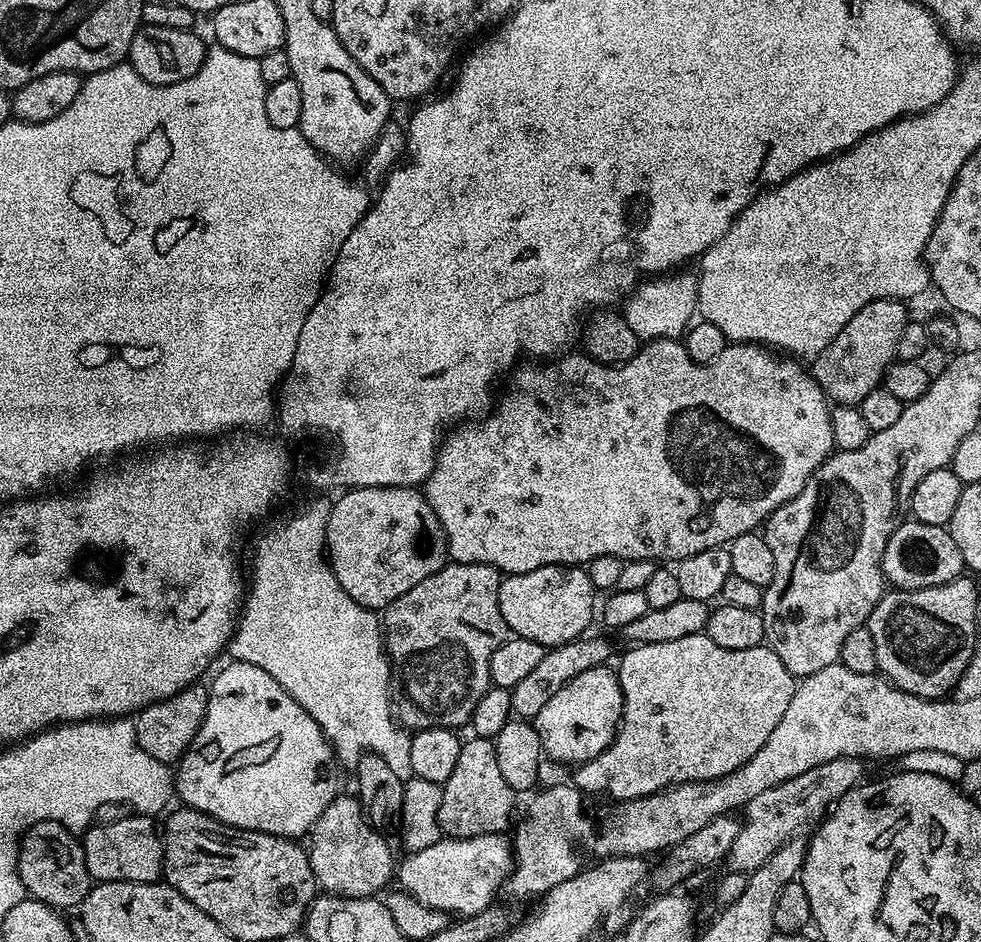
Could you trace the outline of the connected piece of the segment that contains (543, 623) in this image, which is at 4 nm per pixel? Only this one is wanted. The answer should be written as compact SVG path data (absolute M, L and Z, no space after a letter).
M547 564L538 570L530 570L526 574L508 574L501 579L498 590L498 610L502 610L502 618L506 622L512 636L530 638L534 642L543 644L545 649L557 648L571 640L579 640L589 631L592 615L597 615L598 590L590 582L587 571L580 566L567 564Z

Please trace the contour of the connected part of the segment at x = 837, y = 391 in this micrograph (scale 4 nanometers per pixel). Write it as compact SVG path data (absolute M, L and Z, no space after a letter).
M875 300L862 306L862 310L842 326L838 338L811 361L812 377L833 405L859 406L870 390L881 387L886 370L897 359L898 338L910 322L904 308L907 307L899 300Z

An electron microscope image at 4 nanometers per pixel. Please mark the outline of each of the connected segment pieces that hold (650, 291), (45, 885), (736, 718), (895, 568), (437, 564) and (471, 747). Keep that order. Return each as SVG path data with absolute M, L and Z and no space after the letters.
M676 270L671 274L660 274L655 278L645 279L643 281L645 284L641 283L623 301L622 315L626 326L630 326L630 330L634 330L634 334L641 342L680 340L688 332L698 312L696 303L700 282L695 271L684 271L688 270Z
M36 820L33 823L19 841L14 863L25 893L57 910L79 909L94 883L86 870L81 841L65 824L56 820Z
M707 634L674 638L674 642L638 644L627 650L629 652L621 658L620 668L618 667L620 689L624 695L624 713L616 736L612 739L612 744L606 750L602 750L602 754L579 765L573 771L576 773L570 777L571 783L579 788L581 793L601 792L604 796L613 796L611 799L616 802L649 796L673 784L693 784L695 780L721 780L726 774L738 770L743 764L750 762L750 758L754 758L754 754L758 754L762 746L766 746L766 738L770 738L774 726L778 726L782 714L786 714L786 706L790 706L790 698L794 698L794 690L798 683L797 677L792 676L790 670L786 670L786 666L782 666L778 654L774 654L771 648L761 646L750 650L722 650L722 646L714 646L714 642L710 642Z
M911 518L905 520L905 524L904 521L897 523L894 534L890 534L890 538L886 542L886 550L882 554L884 579L893 589L909 592L910 590L933 588L934 586L942 586L962 575L965 571L962 550L958 550L958 546L954 546L954 538L948 533L945 525L927 524Z
M349 488L331 501L326 522L326 559L342 590L364 608L383 610L406 590L414 590L422 578L430 578L449 559L444 531L423 491L411 488Z
M488 738L471 739L465 739L461 743L458 763L442 786L442 806L438 810L438 822L441 833L448 838L503 833L504 827L513 823L512 807L518 796L510 786L506 786L506 778L502 778L502 773L498 771L495 743Z

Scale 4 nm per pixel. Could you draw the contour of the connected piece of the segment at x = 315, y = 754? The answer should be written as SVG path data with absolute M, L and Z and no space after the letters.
M232 660L213 678L212 684L210 683L206 718L202 718L202 726L198 734L194 734L194 742L190 742L184 756L174 768L174 792L181 805L198 810L207 816L213 816L215 820L223 824L242 830L254 830L262 834L300 838L311 832L314 822L318 822L318 814L322 814L322 810L326 810L326 806L330 806L330 802L338 794L336 768L338 769L338 761L331 743L324 739L324 731L320 729L318 722L314 722L314 718L310 718L310 714L306 714L306 710L302 710L302 706L298 706L298 702L294 702L294 698L290 698L285 688L278 686L278 682L274 682L274 678L266 674L266 670L258 666L250 666L250 662Z

